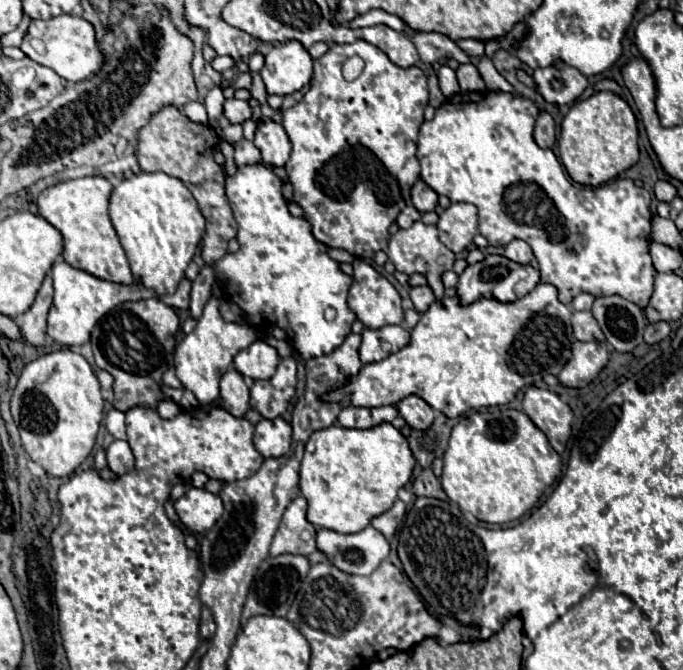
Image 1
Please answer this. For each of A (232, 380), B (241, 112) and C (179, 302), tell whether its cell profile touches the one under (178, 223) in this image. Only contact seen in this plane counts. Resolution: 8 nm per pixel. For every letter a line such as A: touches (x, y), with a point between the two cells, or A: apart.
A: apart
B: apart
C: touches (174, 291)

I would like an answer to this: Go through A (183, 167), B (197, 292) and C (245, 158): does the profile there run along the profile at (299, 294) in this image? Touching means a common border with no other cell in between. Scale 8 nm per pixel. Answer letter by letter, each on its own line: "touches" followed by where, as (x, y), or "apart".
A: touches (230, 206)
B: touches (214, 273)
C: touches (249, 164)

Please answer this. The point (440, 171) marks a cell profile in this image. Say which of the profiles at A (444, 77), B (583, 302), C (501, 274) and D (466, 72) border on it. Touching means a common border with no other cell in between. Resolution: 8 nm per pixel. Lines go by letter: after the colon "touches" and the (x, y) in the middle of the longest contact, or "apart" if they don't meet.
A: touches (453, 94)
B: touches (580, 293)
C: touches (539, 274)
D: touches (472, 91)

